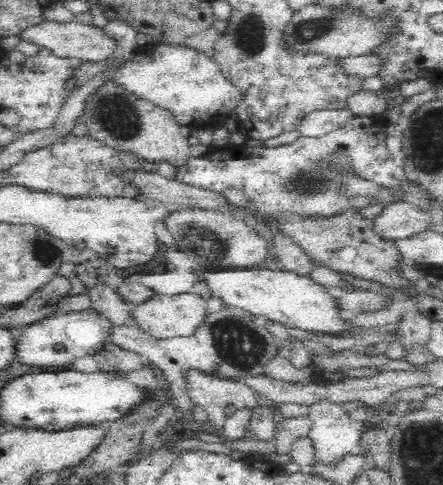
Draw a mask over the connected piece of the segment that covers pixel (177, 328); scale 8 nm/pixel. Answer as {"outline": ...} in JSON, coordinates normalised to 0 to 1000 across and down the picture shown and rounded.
{"outline":[[[431,602],[397,610],[350,606],[298,637],[296,654],[325,685],[348,693],[348,697],[366,701],[393,695],[427,695],[470,656],[470,635],[465,635],[465,621],[454,610]]]}

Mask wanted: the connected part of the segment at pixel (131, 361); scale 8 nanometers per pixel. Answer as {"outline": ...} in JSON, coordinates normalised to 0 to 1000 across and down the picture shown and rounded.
{"outline":[[[251,707],[235,715],[210,738],[223,763],[242,763],[244,767],[305,767],[321,763],[327,751],[321,746],[318,734],[309,726],[280,722],[273,713]]]}

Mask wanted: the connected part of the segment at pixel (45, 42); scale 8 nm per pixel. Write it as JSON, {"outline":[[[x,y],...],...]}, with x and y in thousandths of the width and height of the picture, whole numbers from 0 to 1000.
{"outline":[[[99,41],[84,54],[59,58],[47,70],[50,82],[74,89],[90,99],[104,99],[140,122],[163,120],[185,128],[219,128],[244,122],[269,107],[262,87],[253,78],[244,78],[230,58],[214,58],[208,52],[169,43],[135,47]]]}

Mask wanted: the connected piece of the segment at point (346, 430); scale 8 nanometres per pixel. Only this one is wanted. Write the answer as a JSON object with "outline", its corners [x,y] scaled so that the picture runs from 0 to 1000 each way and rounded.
{"outline":[[[718,825],[695,837],[702,866],[698,891],[711,924],[711,942],[749,957],[815,915],[817,878],[795,866],[767,833]]]}

